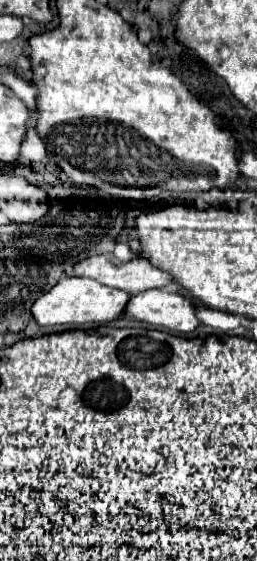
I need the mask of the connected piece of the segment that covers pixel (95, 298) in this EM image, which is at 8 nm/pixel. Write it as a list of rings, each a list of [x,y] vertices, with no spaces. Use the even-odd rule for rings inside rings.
[[[69,278],[59,280],[49,292],[35,300],[31,306],[31,314],[39,326],[55,326],[55,324],[103,324],[115,320],[129,300],[127,292],[113,290],[89,278]]]

